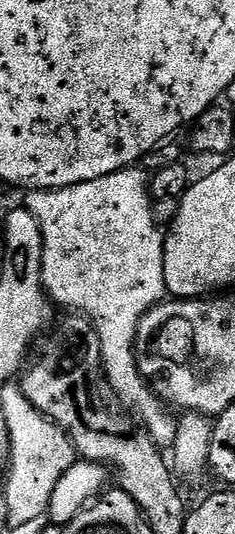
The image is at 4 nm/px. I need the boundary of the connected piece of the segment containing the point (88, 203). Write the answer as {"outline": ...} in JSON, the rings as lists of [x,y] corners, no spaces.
{"outline":[[[130,167],[71,187],[26,192],[23,205],[41,232],[41,283],[45,286],[45,292],[58,306],[66,305],[69,311],[76,311],[93,322],[101,343],[104,380],[112,388],[113,385],[117,388],[122,401],[120,404],[130,405],[125,407],[136,414],[156,445],[172,447],[178,418],[173,417],[174,410],[154,393],[152,385],[145,380],[137,365],[137,332],[141,318],[167,297],[163,271],[165,238],[153,217],[149,182],[144,168]]]}

